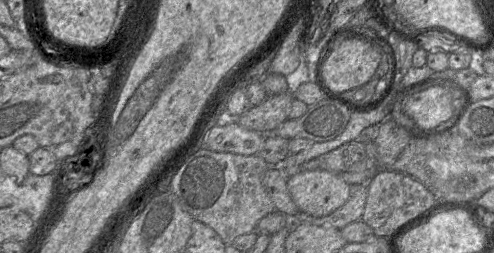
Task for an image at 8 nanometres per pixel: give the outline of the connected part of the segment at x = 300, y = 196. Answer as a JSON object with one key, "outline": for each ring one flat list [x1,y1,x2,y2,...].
{"outline":[[321,168,289,177,287,189,298,210,314,217,330,215,350,197,350,185,338,175]]}

